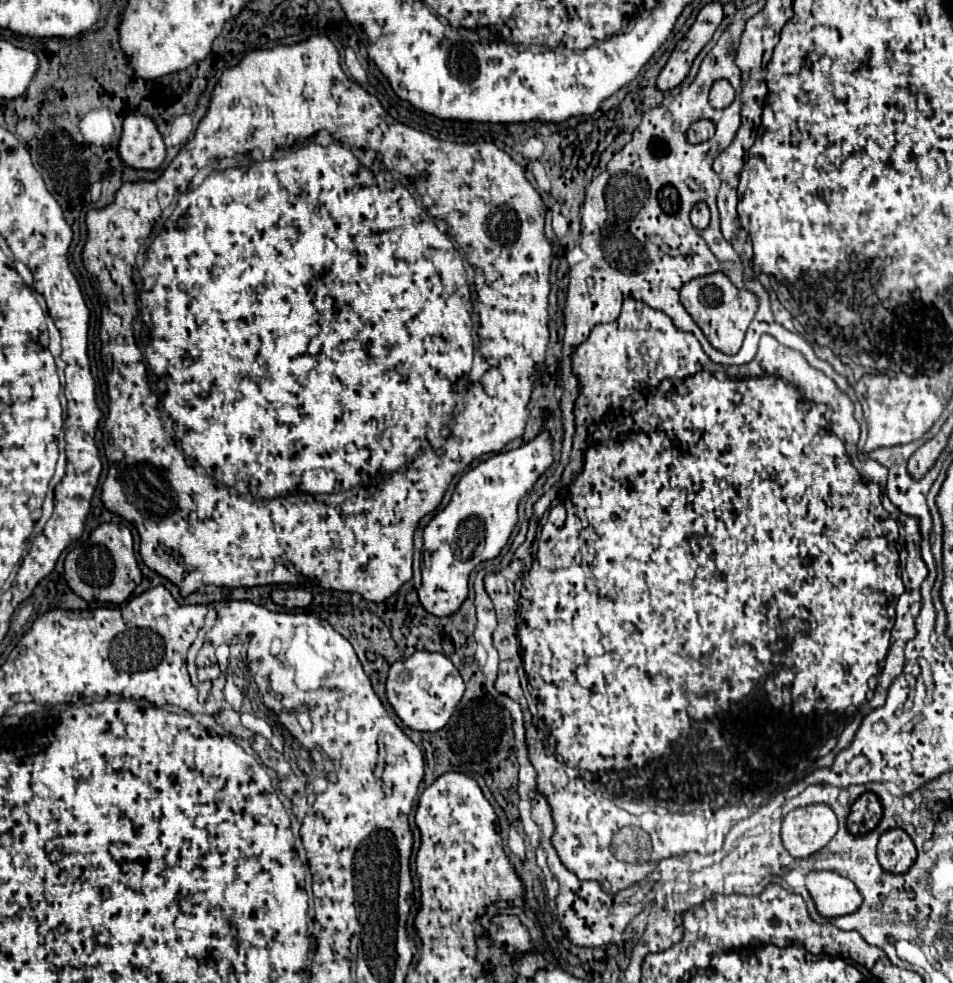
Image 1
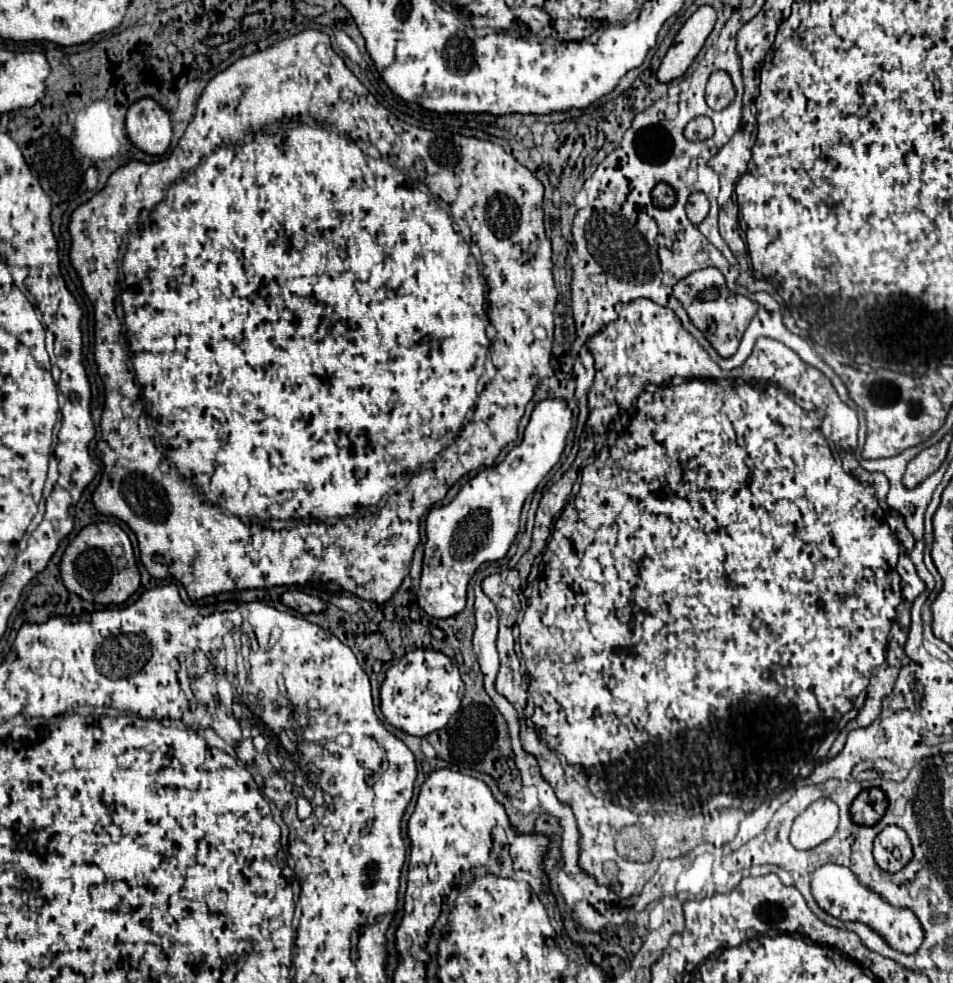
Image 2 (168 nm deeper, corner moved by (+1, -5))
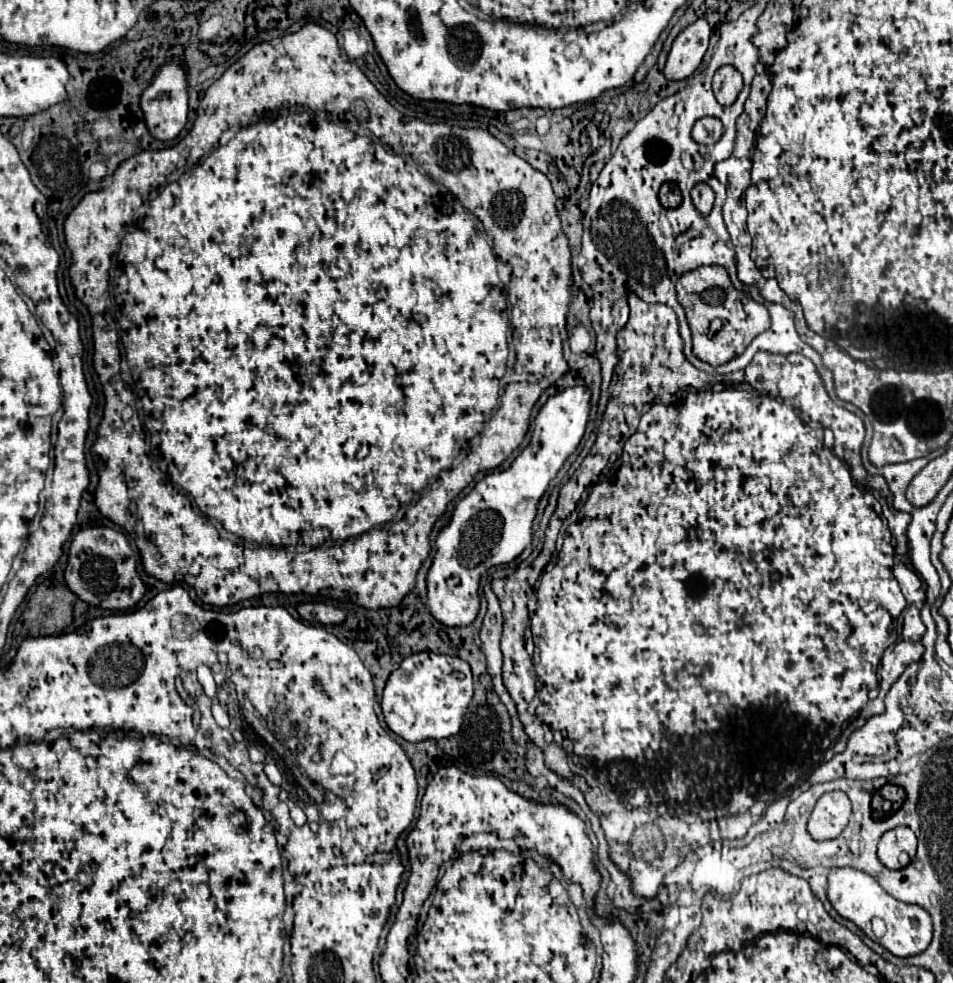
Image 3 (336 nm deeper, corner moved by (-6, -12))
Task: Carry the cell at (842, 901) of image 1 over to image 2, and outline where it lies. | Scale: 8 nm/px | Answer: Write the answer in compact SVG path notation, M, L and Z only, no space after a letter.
M822 865L812 875L812 895L820 909L824 909L828 915L840 919L840 921L860 921L878 931L894 949L902 953L916 953L916 949L922 945L924 931L916 919L916 915L910 909L896 909L884 899L880 899L876 893L872 893L868 887L862 887L850 869L842 865Z

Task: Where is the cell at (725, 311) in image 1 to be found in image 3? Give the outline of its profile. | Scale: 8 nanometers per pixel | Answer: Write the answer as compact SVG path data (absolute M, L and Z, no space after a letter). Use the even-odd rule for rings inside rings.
M701 266L693 272L685 272L683 276L679 276L675 288L677 288L679 304L685 308L691 326L693 354L699 360L705 360L713 366L725 364L731 358L739 356L755 336L759 336L761 332L765 332L765 328L769 328L767 308L763 304L757 304L747 292L735 290L723 266ZM713 318L721 318L723 326L713 338L709 338L707 332Z

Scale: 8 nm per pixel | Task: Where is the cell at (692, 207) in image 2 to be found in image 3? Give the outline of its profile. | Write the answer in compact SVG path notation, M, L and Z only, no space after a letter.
M705 182L695 184L693 190L691 190L691 198L693 198L693 204L695 204L695 208L697 208L699 212L703 212L703 214L711 212L715 194L713 194L713 190L709 188L709 184L705 184Z

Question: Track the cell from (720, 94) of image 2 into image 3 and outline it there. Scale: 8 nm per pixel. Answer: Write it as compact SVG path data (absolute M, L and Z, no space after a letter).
M721 66L713 76L713 94L719 104L731 106L743 88L743 78L733 66Z

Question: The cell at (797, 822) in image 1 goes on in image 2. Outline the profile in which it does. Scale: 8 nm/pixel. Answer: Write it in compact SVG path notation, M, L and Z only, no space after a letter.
M818 799L794 819L790 843L802 851L814 849L826 839L830 839L836 827L838 827L838 805L830 799Z

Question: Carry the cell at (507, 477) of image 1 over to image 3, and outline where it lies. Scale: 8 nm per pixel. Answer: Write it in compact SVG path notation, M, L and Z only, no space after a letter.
M589 386L549 396L535 418L529 446L507 470L491 472L457 504L451 522L437 536L437 554L427 572L427 606L445 626L469 626L479 612L479 578L491 566L515 560L531 544L537 504L563 462L577 450L591 410Z

